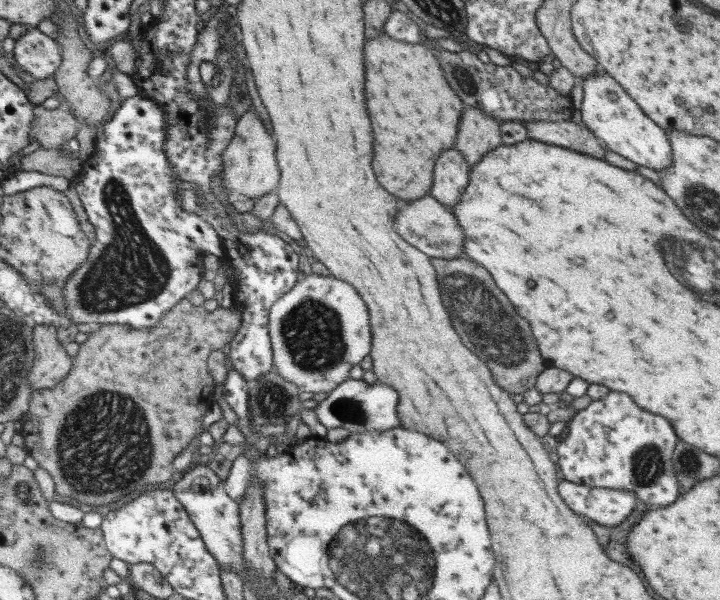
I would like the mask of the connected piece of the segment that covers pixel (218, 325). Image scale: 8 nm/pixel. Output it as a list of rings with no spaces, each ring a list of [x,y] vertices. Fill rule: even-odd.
[[[183,299],[161,318],[161,324],[155,328],[137,330],[129,324],[107,324],[90,333],[85,342],[78,344],[72,372],[54,388],[33,391],[25,422],[19,430],[28,454],[53,478],[55,492],[69,498],[71,484],[71,500],[79,500],[86,507],[105,506],[129,496],[137,499],[147,493],[147,486],[167,480],[174,482],[177,471],[173,460],[201,434],[203,416],[214,402],[215,386],[209,380],[213,376],[207,368],[209,354],[220,350],[227,342],[231,343],[242,324],[241,314],[235,306],[219,306],[208,312],[204,306],[193,306],[189,300]],[[111,392],[111,410],[79,410],[85,400],[89,402],[89,396],[95,394],[101,398],[101,394],[111,396]],[[123,394],[133,398],[133,402],[123,402]]]

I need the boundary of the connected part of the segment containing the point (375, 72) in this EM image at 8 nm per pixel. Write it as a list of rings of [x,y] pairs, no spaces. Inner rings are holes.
[[[381,34],[375,40],[369,40],[365,46],[365,58],[369,60],[369,114],[373,116],[373,128],[377,132],[377,152],[375,152],[375,172],[383,188],[405,200],[423,198],[433,186],[435,162],[439,156],[453,148],[459,134],[461,116],[465,102],[455,94],[445,72],[435,56],[435,49],[419,43],[395,40],[389,34]],[[383,72],[385,72],[385,110],[383,110]]]

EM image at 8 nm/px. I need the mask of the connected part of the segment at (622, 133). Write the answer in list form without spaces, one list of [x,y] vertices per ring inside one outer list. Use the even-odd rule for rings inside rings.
[[[593,72],[578,82],[583,91],[579,108],[581,122],[595,138],[603,142],[604,148],[623,156],[636,166],[654,171],[671,166],[671,149],[666,133],[643,114],[643,110],[619,88],[615,80],[611,80],[605,72],[601,72],[601,76]]]

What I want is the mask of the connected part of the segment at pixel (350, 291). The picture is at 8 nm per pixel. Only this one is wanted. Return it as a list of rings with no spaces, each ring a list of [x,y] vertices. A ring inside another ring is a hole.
[[[302,276],[293,290],[272,306],[269,330],[274,367],[302,392],[331,393],[350,379],[351,370],[371,352],[369,310],[357,290],[331,276]]]

